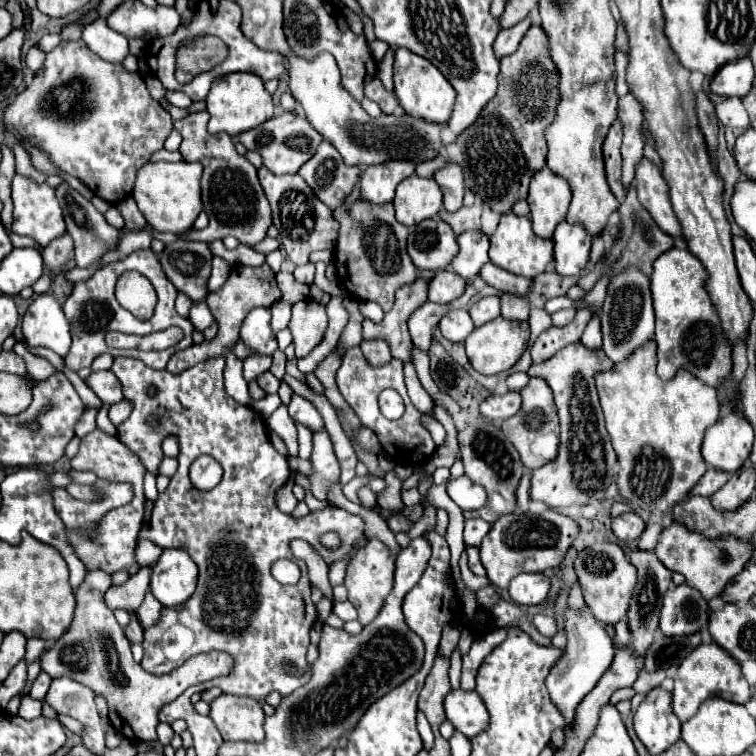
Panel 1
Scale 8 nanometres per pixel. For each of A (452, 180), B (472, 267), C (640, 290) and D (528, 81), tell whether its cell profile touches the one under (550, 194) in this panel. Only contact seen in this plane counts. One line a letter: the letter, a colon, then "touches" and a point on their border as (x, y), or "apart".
A: apart
B: apart
C: apart
D: touches (531, 180)

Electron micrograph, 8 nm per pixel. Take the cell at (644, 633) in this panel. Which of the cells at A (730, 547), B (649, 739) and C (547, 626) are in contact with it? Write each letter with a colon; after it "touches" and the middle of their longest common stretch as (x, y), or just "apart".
A: touches (662, 562)
B: apart
C: apart

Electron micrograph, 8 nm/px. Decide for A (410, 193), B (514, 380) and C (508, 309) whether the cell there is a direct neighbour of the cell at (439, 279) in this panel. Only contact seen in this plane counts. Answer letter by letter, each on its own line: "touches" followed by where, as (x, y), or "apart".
A: apart
B: apart
C: apart

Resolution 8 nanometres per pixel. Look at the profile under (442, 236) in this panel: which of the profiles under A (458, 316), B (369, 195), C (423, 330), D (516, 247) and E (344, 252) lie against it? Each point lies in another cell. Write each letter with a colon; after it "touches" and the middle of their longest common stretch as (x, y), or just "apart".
A: apart
B: apart
C: apart
D: apart
E: touches (409, 254)

